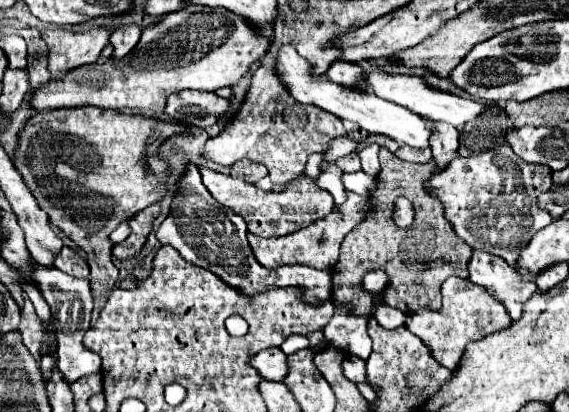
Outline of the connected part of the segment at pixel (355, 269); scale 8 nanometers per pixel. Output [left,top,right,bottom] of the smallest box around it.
[331,147,473,317]

